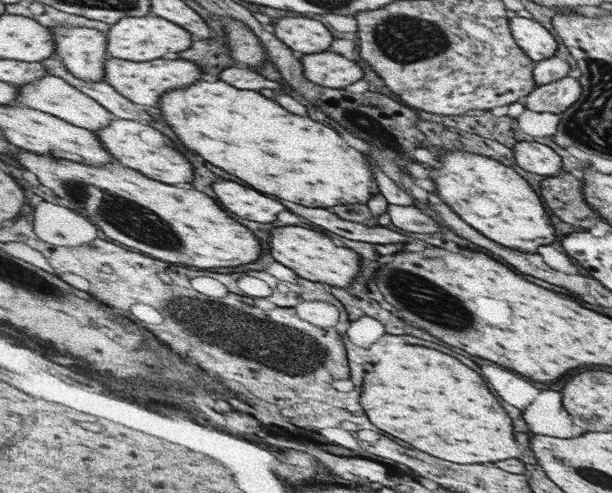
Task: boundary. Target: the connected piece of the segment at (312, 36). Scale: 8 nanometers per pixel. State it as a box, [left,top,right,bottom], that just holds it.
[273,18,332,54]

